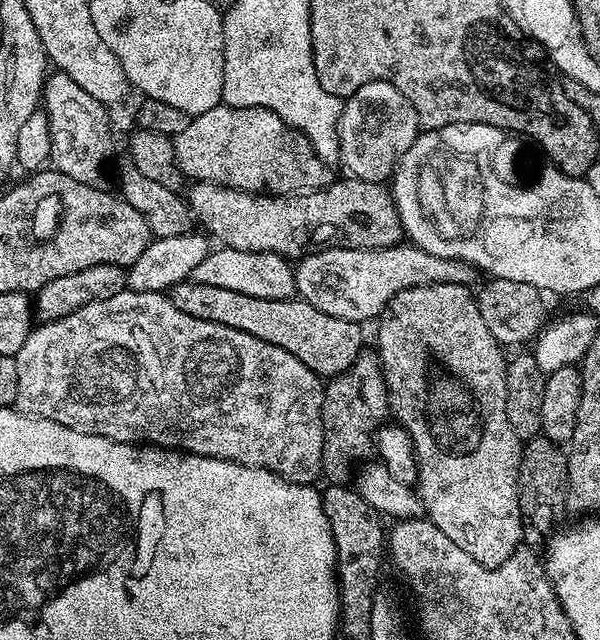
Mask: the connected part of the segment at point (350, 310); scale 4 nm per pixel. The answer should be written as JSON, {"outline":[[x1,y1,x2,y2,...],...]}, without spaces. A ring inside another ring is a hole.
{"outline":[[411,243,392,245,390,248,319,249,305,254,297,262,294,270,296,292,301,300,317,307,318,311,323,311,326,315,361,323,366,323,368,319,375,320,398,291,416,286,436,285,439,282,471,286,475,277,478,277,475,266,465,261,442,259,441,256,431,255,430,252]]}

